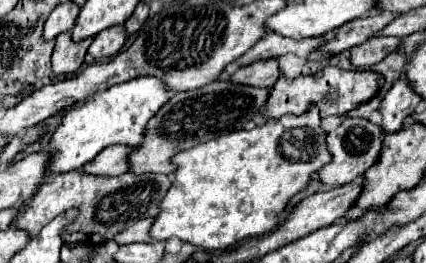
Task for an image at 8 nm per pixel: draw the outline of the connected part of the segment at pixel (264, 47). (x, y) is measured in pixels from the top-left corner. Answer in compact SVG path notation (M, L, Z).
M266 34L262 36L242 58L236 60L236 66L248 66L258 60L270 60L270 58L280 58L284 54L296 54L300 58L308 58L310 50L318 46L322 38L304 38L302 42L294 42L292 38L282 38L280 34Z

